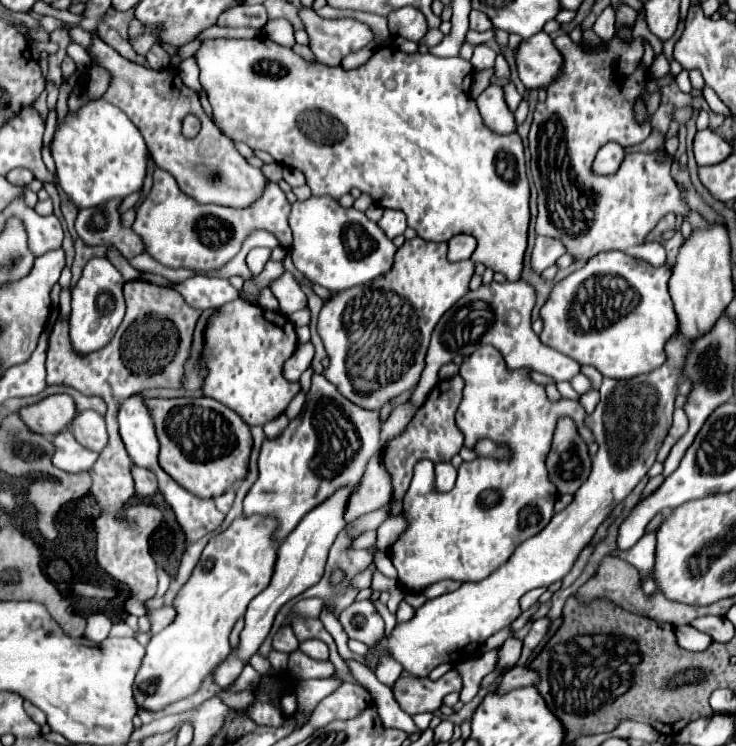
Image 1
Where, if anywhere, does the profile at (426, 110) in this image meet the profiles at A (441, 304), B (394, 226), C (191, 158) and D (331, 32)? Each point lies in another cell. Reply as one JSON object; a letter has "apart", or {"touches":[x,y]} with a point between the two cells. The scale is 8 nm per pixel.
{"A":{"touches":[431,240]},"B":{"touches":[402,211]},"C":{"touches":[222,132]},"D":{"touches":[326,64]}}

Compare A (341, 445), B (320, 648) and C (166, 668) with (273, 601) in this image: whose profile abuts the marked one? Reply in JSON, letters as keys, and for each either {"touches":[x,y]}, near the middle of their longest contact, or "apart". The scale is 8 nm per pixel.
{"A":{"touches":[316,506]},"B":"apart","C":{"touches":[267,583]}}

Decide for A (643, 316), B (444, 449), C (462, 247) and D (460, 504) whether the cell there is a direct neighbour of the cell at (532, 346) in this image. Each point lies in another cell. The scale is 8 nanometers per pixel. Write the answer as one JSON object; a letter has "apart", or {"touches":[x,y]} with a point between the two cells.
{"A":{"touches":[558,351]},"B":{"touches":[428,394]},"C":"apart","D":{"touches":[501,354]}}

